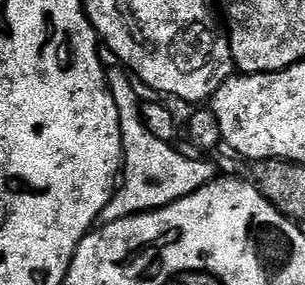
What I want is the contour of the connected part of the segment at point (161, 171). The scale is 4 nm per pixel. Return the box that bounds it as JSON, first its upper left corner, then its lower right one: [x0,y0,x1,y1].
[99,67,218,225]

